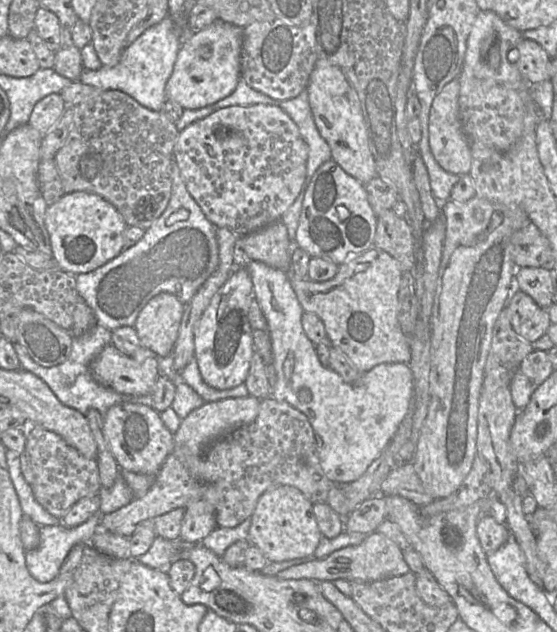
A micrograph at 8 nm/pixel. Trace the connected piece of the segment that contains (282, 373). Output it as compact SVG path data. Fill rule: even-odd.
M236 241L236 266L245 266L250 274L251 281L253 284L253 297L257 300L257 302L260 305L260 308L267 320L269 332L270 332L270 339L272 342L272 353L273 353L273 365L275 369L275 375L276 380L275 383L272 386L272 394L271 396L280 402L286 402L289 405L295 407L299 411L301 411L303 414L306 415L308 418L317 442L317 451L318 456L320 460L321 467L323 469L323 472L325 473L326 477L332 481L339 481L340 484L347 484L351 483L358 478L360 478L369 465L379 456L379 454L383 451L385 447L388 446L391 439L395 435L395 433L398 430L398 427L402 420L406 417L407 414L411 413L412 410L412 399L413 399L413 375L411 368L409 367L409 364L407 363L382 363L378 364L372 369L364 372L361 374L360 378L355 383L347 383L345 382L342 377L329 368L328 366L324 366L321 364L318 355L315 350L315 345L313 344L310 339L305 334L305 331L302 327L302 314L304 313L304 310L299 303L296 293L290 283L289 275L286 271L271 267L265 263L259 262L259 261L253 261L253 260L247 260L245 256L239 252L237 247L237 241Z

